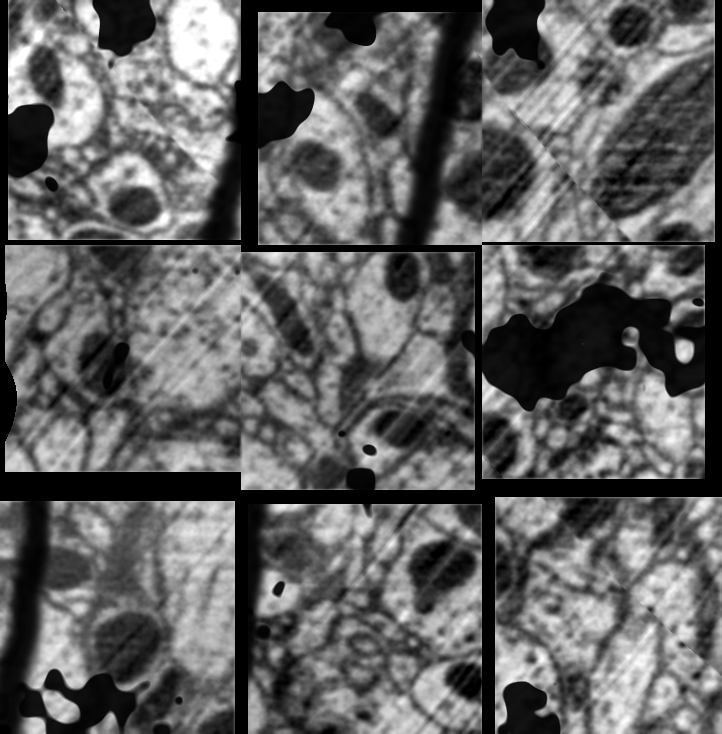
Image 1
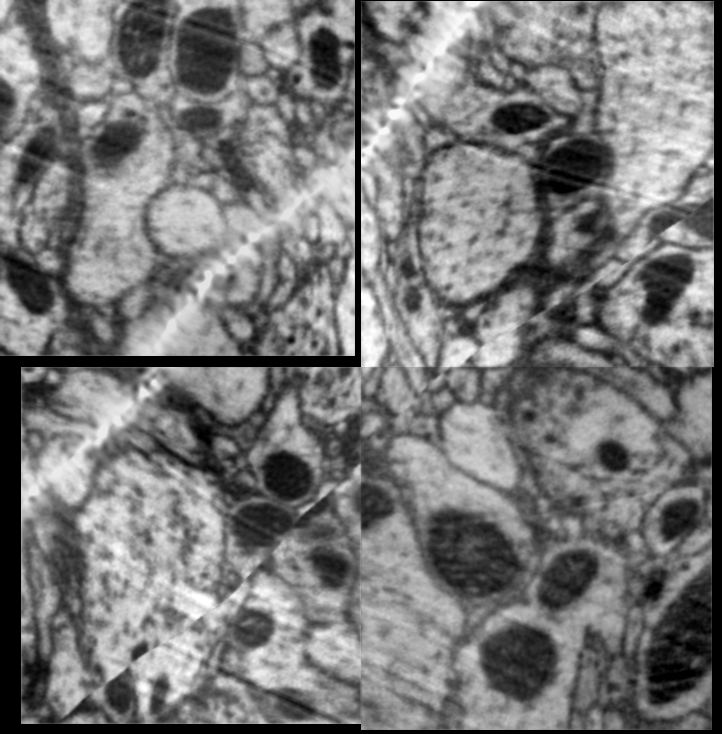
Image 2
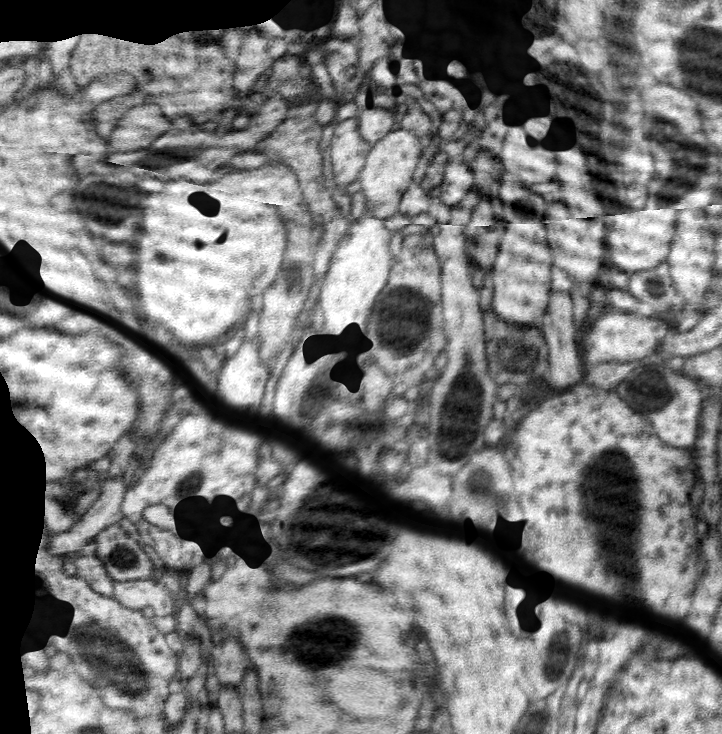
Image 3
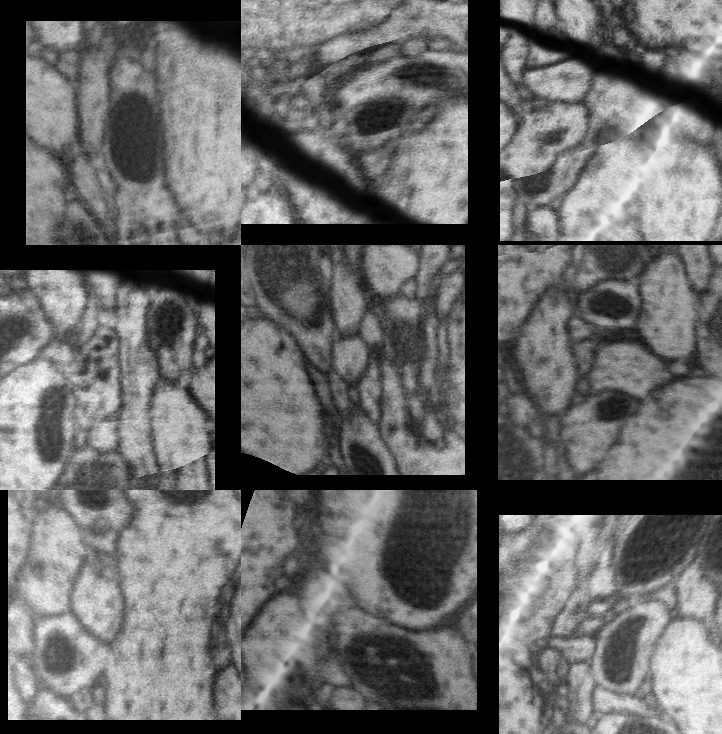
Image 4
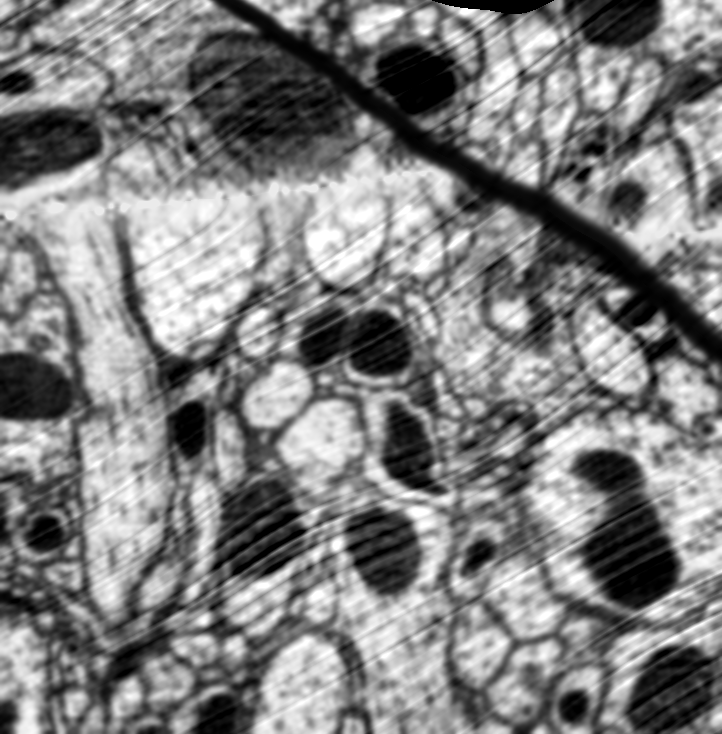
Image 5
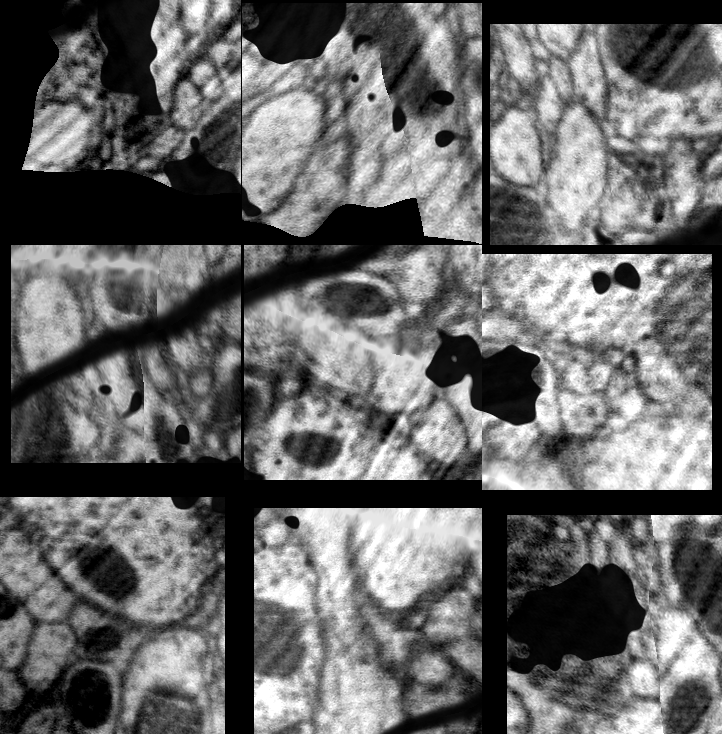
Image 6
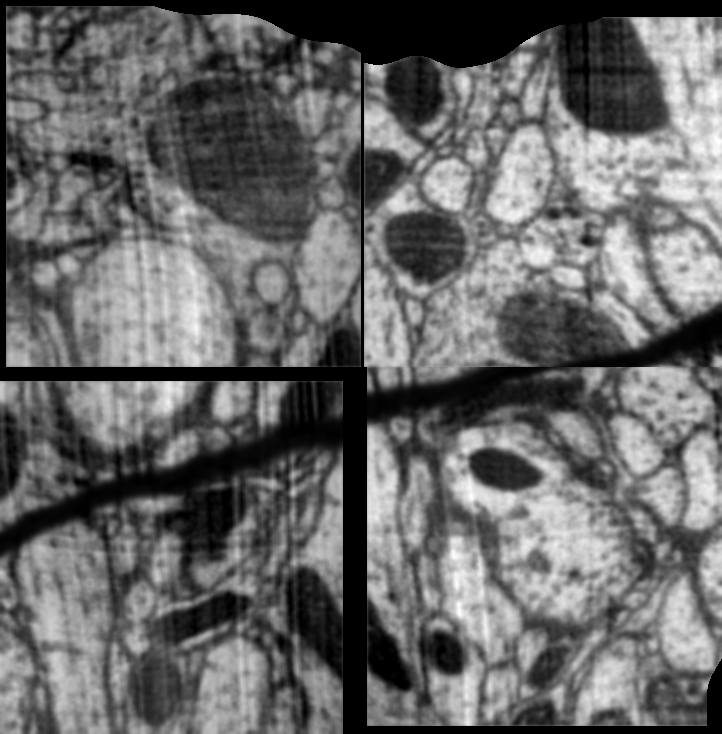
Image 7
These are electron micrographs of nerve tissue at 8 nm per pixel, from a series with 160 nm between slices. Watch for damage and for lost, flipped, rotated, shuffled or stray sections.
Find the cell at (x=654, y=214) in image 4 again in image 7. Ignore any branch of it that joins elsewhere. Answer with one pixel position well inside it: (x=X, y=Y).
(x=328, y=265)

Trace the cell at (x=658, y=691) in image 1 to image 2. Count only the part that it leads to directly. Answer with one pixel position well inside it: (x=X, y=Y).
(x=35, y=230)

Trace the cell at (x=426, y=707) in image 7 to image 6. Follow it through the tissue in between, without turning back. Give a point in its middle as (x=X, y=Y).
(x=8, y=695)

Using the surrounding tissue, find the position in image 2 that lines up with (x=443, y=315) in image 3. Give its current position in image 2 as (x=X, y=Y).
(x=309, y=375)

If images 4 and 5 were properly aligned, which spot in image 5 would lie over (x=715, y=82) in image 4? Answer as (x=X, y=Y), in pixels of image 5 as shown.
(x=254, y=63)

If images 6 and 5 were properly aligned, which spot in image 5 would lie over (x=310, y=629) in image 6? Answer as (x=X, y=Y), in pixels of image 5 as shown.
(x=93, y=381)

